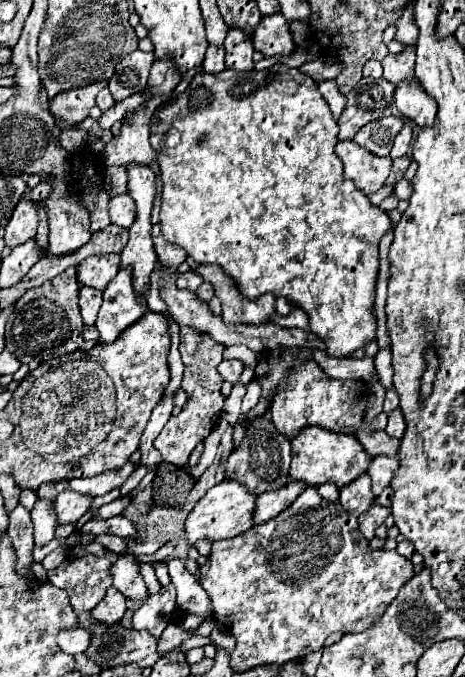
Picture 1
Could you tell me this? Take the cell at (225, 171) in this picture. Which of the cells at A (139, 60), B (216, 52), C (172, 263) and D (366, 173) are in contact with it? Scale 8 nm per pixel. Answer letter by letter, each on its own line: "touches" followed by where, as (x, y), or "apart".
A: apart
B: touches (213, 73)
C: touches (169, 241)
D: touches (343, 171)

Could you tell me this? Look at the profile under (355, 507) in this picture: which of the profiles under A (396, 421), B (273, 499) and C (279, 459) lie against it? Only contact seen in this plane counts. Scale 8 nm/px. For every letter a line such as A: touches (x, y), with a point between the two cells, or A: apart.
A: apart
B: apart
C: apart

